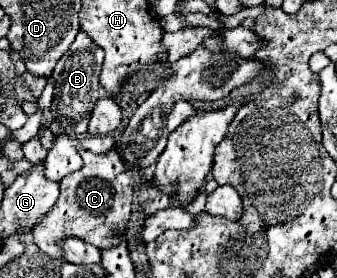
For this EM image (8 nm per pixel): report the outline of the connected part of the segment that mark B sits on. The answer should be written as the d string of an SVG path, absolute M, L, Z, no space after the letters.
M79 30L71 48L67 50L67 54L63 54L63 58L57 62L57 66L51 74L53 82L55 82L55 94L53 94L53 102L51 102L49 110L51 110L53 122L59 124L61 128L65 128L67 132L73 132L73 134L87 132L91 110L93 110L95 102L99 100L101 62L103 62L103 50L99 46L95 46L95 42L87 34L83 34L83 30Z

